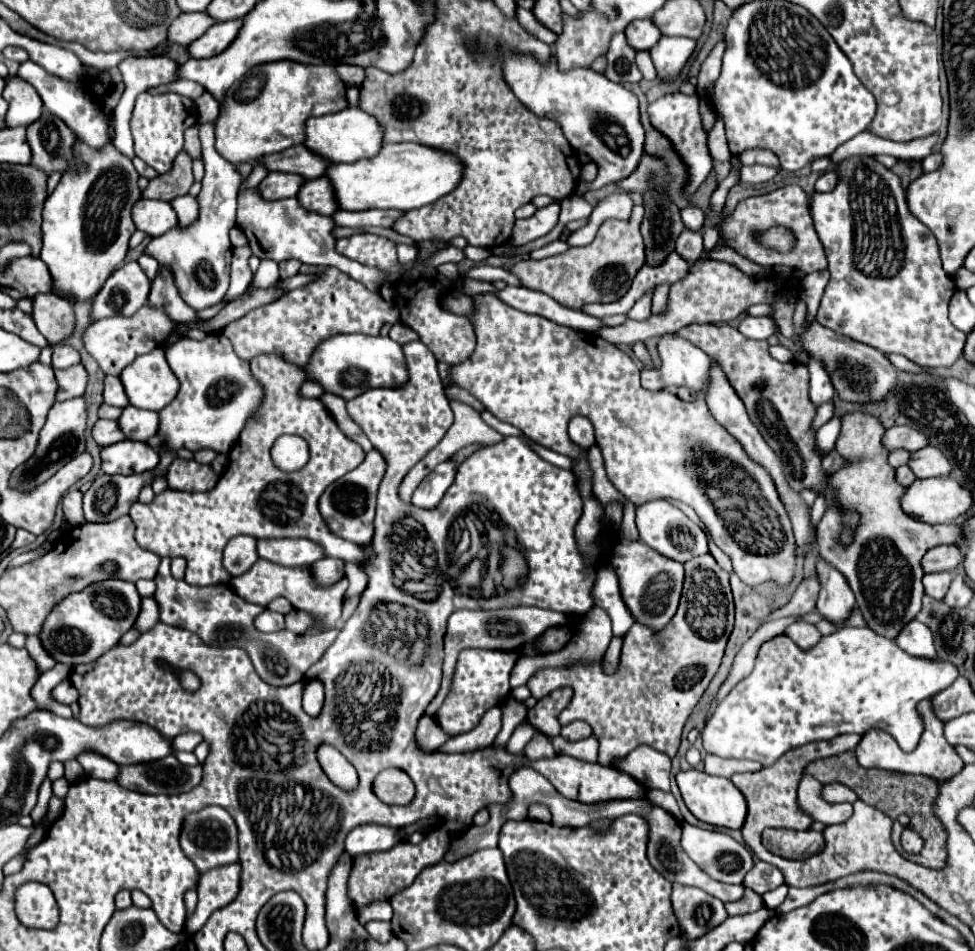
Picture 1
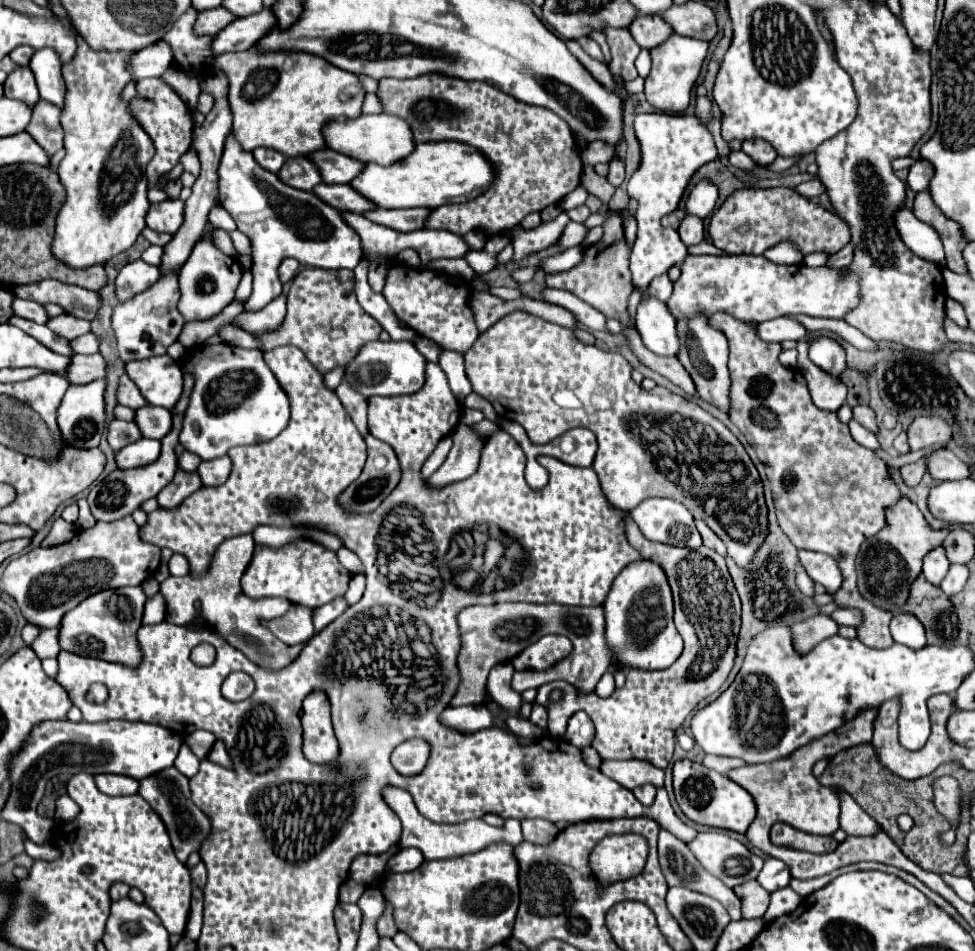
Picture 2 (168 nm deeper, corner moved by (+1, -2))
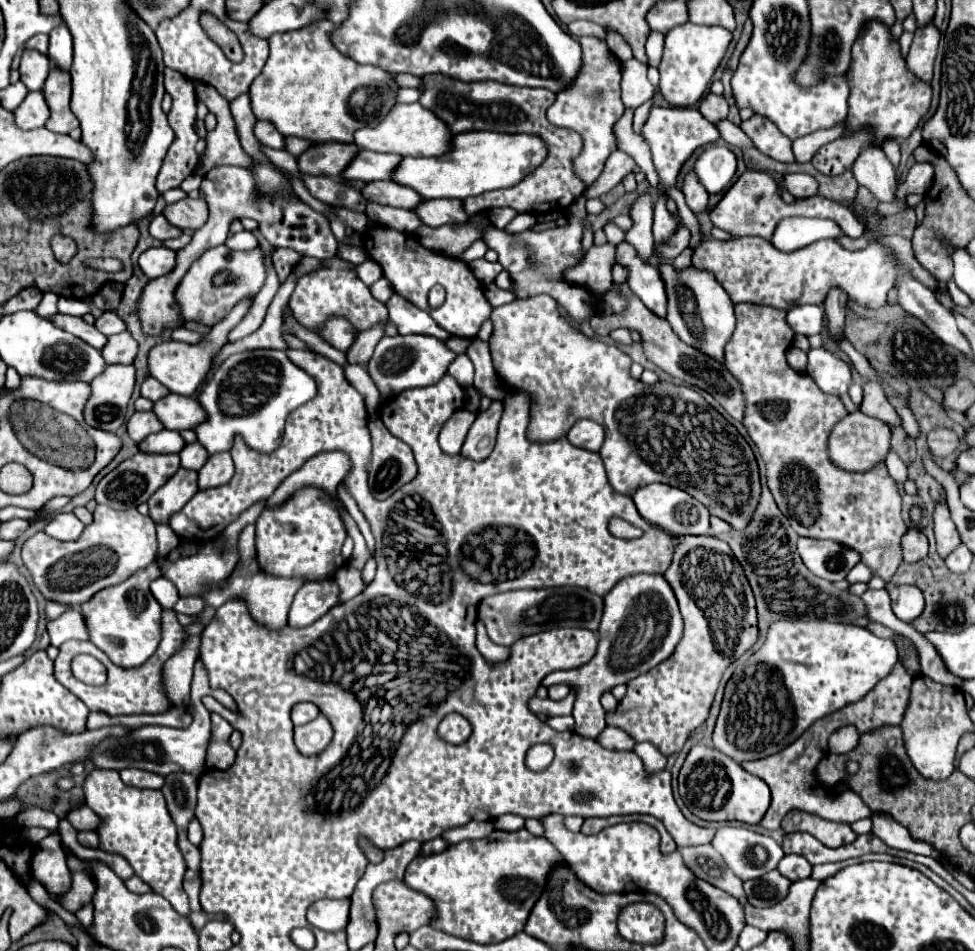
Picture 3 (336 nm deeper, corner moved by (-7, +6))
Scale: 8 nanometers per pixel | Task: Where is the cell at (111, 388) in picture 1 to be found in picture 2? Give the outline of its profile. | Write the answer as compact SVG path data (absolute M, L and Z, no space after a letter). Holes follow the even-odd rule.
M122 375L122 379L120 379L118 401L120 401L120 405L126 405L130 409L140 409L140 407L148 405L148 401L140 395L140 389L136 387L136 383L132 383L132 379L128 379L128 375Z

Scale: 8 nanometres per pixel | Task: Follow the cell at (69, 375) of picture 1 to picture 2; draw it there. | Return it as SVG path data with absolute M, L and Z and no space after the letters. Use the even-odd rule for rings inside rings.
M100 353L74 355L66 377L72 385L82 385L82 383L90 383L90 381L106 377L106 367L108 365Z

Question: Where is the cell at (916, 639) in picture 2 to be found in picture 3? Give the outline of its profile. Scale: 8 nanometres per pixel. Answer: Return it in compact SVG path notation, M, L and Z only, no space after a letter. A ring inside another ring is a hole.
M900 585L900 587L890 587L888 593L892 599L892 611L900 621L912 623L914 619L918 619L922 615L924 597L922 597L922 591L918 587Z

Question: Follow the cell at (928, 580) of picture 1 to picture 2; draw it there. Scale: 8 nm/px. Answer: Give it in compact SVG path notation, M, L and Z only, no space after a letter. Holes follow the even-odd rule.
M940 545L940 547L936 547L936 549L932 549L926 557L924 557L924 575L926 575L926 579L930 581L930 583L934 583L934 585L940 585L940 581L946 577L946 573L948 573L948 567L950 567L950 561L948 561L948 557L946 557L946 553L944 553L944 547Z

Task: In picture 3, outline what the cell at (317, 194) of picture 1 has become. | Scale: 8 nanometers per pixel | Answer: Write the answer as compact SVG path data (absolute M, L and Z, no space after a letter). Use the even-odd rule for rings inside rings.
M372 181L366 183L360 191L364 199L376 201L380 205L390 205L390 207L402 207L402 209L414 209L416 203L420 203L420 195L412 191L410 187L400 187L392 181Z

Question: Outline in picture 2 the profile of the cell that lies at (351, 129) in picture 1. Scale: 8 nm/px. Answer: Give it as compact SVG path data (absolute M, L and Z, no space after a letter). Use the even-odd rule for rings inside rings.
M380 113L380 115L362 115L358 119L340 119L330 121L324 127L324 137L330 149L340 151L352 159L360 159L364 163L378 163L378 165L392 165L396 161L406 159L414 147L416 141L412 139L412 131L408 123L396 115Z

